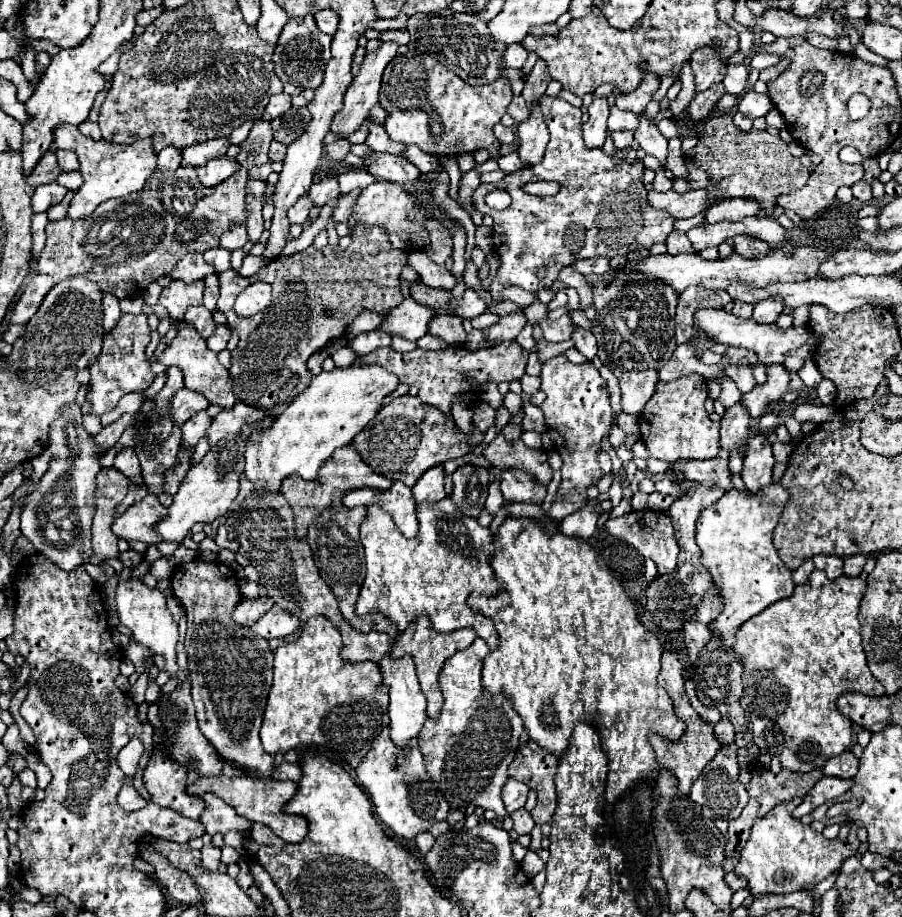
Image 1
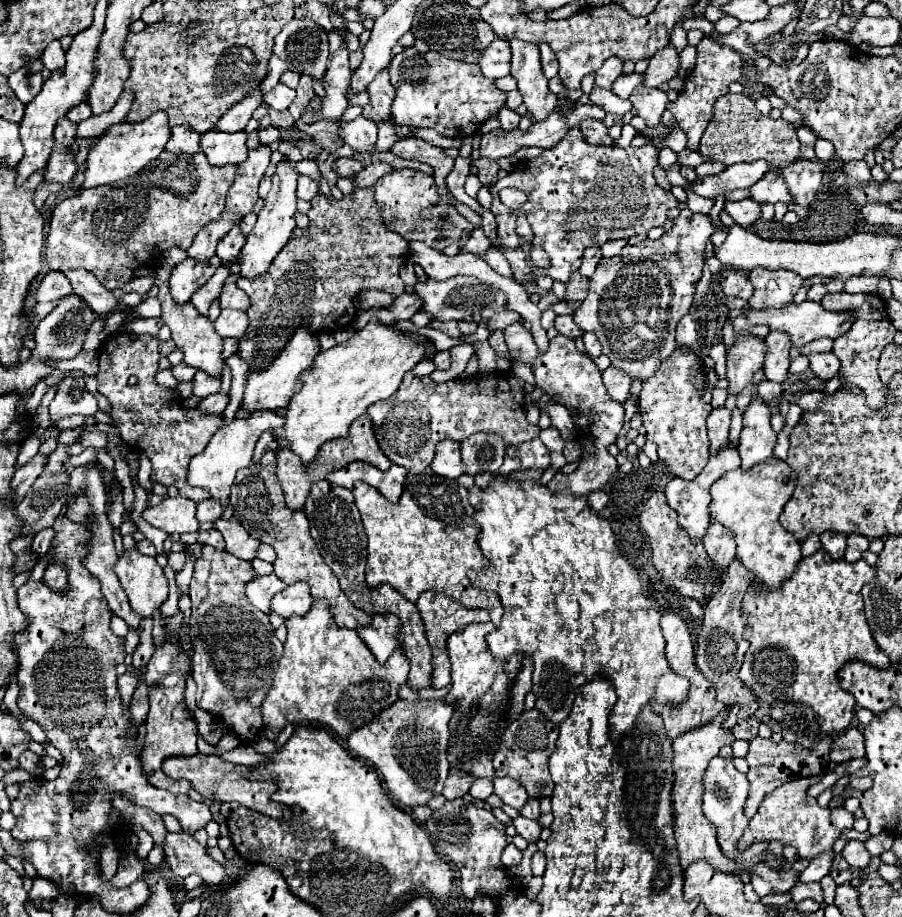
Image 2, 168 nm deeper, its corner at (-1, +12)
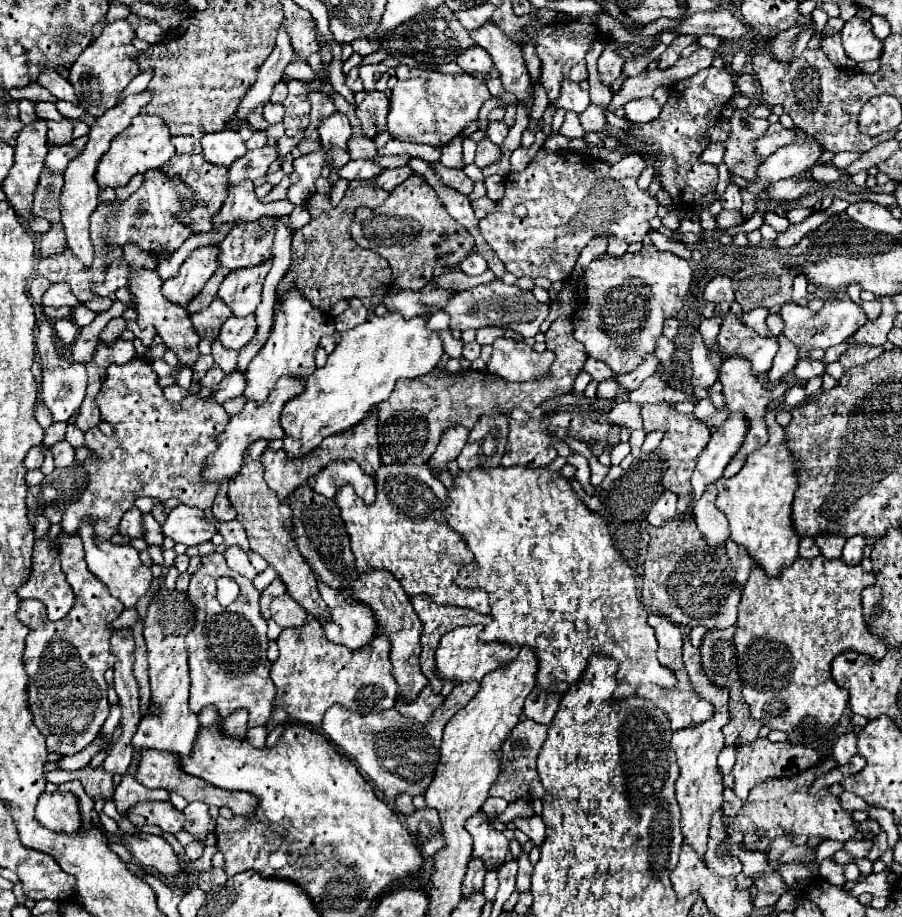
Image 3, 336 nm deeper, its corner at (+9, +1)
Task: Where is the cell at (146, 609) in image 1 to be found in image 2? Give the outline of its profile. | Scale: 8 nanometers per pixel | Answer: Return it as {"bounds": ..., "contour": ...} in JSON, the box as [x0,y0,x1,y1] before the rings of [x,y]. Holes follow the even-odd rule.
{"bounds":[115,547,167,617],"contour":[[[133,547],[125,551],[117,563],[115,573],[129,597],[133,611],[141,617],[151,617],[157,607],[167,599],[167,577],[157,565],[155,557],[147,557]]]}

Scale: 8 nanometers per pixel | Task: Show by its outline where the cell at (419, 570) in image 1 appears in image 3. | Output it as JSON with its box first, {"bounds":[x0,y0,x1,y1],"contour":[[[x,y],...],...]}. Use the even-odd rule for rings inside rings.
{"bounds":[335,466,489,614],"contour":[[[393,466],[381,468],[375,472],[377,480],[377,500],[375,504],[367,506],[363,500],[355,494],[353,488],[341,488],[335,496],[339,508],[341,508],[341,518],[345,522],[345,528],[351,538],[351,550],[355,554],[355,566],[357,572],[367,572],[371,568],[381,568],[391,572],[399,584],[405,588],[409,596],[417,594],[427,594],[435,604],[443,606],[459,606],[459,608],[471,608],[481,614],[489,614],[489,598],[487,592],[483,590],[467,590],[455,586],[455,576],[459,574],[461,566],[473,562],[473,554],[469,552],[465,540],[447,524],[445,512],[447,512],[447,500],[449,500],[449,490],[429,472],[429,468],[423,466]]]}

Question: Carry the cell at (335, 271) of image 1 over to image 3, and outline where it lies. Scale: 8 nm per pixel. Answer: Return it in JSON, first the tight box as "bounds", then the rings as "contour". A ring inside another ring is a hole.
{"bounds":[275,180,391,314],"contour":[[[369,180],[361,182],[349,182],[347,192],[337,208],[329,206],[329,196],[313,194],[307,202],[307,210],[311,214],[311,222],[299,230],[293,232],[293,244],[291,244],[291,268],[283,276],[283,280],[277,286],[277,300],[275,310],[279,306],[281,296],[287,290],[299,290],[305,300],[311,300],[311,306],[317,308],[323,314],[331,314],[333,304],[337,304],[341,298],[359,298],[365,308],[383,304],[385,292],[391,288],[391,266],[385,262],[383,256],[361,248],[351,238],[351,224],[355,220],[355,212],[359,206],[373,208],[381,204],[389,196],[389,192],[375,188]]]}

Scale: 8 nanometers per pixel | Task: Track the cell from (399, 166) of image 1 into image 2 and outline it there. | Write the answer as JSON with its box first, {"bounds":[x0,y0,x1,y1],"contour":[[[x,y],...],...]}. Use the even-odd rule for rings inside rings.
{"bounds":[339,115,377,151],"contour":[[[359,115],[357,119],[349,121],[349,123],[339,123],[341,129],[339,129],[339,137],[351,145],[355,151],[373,151],[373,145],[375,145],[375,139],[377,139],[377,133],[375,133],[375,123],[365,119],[363,115]]]}

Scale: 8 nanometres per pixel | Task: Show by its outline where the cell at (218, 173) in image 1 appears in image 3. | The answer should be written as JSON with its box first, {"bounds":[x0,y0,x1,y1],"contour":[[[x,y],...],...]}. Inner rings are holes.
{"bounds":[201,128,247,168],"contour":[[[223,128],[215,134],[205,134],[201,138],[201,146],[207,162],[225,168],[229,168],[237,158],[245,156],[247,152],[247,146],[241,136],[237,132],[229,132],[229,128]]]}

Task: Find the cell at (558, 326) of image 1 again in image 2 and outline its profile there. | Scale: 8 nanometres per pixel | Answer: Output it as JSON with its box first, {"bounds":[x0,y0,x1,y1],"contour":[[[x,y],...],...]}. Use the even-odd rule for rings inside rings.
{"bounds":[575,209,715,379],"contour":[[[681,209],[679,217],[673,221],[673,229],[663,233],[657,241],[643,241],[639,245],[627,245],[623,251],[611,259],[603,257],[591,277],[589,293],[581,307],[575,311],[575,323],[583,331],[591,331],[597,335],[603,345],[603,355],[611,359],[613,367],[623,369],[629,377],[647,379],[659,365],[673,353],[675,349],[675,327],[679,319],[689,311],[695,295],[695,285],[703,275],[703,259],[705,259],[705,243],[709,235],[715,233],[715,225],[707,215],[693,213],[689,209]]]}

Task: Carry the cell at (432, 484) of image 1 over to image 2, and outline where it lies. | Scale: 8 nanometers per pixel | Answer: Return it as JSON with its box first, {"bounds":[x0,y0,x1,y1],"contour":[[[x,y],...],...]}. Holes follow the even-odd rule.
{"bounds":[431,441,465,479],"contour":[[[439,441],[435,449],[435,459],[431,463],[431,469],[449,479],[457,479],[459,475],[465,473],[465,465],[461,461],[459,453],[459,441]]]}

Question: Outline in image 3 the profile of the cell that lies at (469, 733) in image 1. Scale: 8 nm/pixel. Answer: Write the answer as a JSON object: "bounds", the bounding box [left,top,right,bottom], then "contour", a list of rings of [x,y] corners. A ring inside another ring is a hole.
{"bounds":[435,626,519,684],"contour":[[[465,626],[465,628],[457,628],[447,632],[441,642],[439,648],[435,652],[435,662],[437,662],[437,676],[441,680],[447,682],[455,682],[455,684],[463,684],[463,682],[481,682],[485,674],[495,672],[497,668],[505,666],[507,662],[515,660],[519,654],[519,648],[501,648],[499,644],[481,644],[479,640],[479,632],[483,630],[483,626]]]}

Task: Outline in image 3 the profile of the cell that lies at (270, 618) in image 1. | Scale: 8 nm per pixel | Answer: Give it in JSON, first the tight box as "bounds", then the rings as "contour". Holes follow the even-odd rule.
{"bounds":[271,594,307,628],"contour":[[[287,594],[277,596],[271,606],[271,618],[281,626],[281,628],[291,628],[291,626],[301,626],[307,620],[307,612],[303,606],[299,606],[293,598]]]}

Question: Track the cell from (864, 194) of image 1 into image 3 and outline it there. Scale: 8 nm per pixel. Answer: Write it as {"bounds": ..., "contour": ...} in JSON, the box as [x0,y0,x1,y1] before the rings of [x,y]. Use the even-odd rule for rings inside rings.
{"bounds":[811,164,841,184],"contour":[[[817,164],[811,168],[811,176],[815,182],[823,182],[823,184],[833,184],[841,178],[841,172],[835,166],[829,164]]]}

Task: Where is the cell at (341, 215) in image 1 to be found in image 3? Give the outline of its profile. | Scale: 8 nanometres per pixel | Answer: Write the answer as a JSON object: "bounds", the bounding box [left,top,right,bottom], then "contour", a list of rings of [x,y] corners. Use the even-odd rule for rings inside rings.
{"bounds":[371,166,413,190],"contour":[[[409,166],[395,168],[395,170],[381,170],[381,174],[377,174],[371,182],[377,184],[377,188],[393,190],[397,184],[401,184],[403,180],[407,180],[411,174],[413,174],[413,170]]]}

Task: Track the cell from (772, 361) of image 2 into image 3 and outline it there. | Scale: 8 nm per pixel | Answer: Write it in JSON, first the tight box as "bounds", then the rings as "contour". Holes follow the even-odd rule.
{"bounds":[767,334,797,384],"contour":[[[783,334],[777,336],[777,340],[779,340],[779,350],[777,350],[777,356],[773,360],[771,370],[767,372],[767,382],[771,382],[771,384],[779,382],[781,376],[791,372],[795,368],[795,364],[797,364],[797,348],[795,348],[795,344],[789,338],[785,338]]]}

